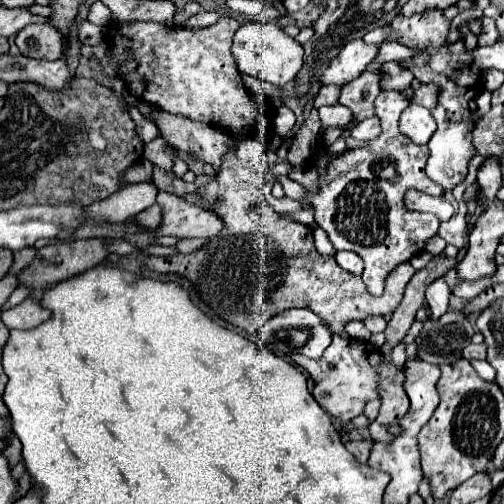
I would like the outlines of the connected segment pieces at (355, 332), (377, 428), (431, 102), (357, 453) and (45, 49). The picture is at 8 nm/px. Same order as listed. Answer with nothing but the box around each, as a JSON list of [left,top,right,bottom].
[[345,322,371,340],[369,422,393,442],[409,84,439,110],[347,440,373,464],[15,24,63,60]]

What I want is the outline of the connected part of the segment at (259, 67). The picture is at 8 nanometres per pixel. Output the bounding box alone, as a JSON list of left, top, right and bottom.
[233,22,303,86]

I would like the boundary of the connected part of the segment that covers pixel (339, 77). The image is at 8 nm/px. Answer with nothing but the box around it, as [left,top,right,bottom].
[321,38,379,86]

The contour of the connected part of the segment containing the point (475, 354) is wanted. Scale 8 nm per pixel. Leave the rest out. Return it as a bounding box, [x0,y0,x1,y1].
[463,342,487,360]

